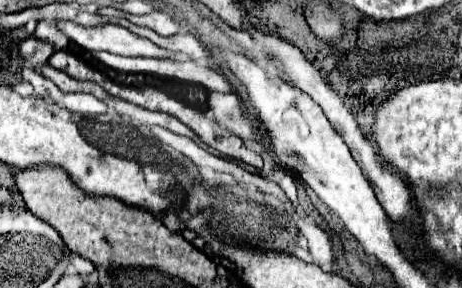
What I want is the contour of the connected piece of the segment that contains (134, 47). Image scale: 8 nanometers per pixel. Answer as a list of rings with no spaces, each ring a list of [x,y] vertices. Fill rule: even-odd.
[[[59,20],[55,26],[75,44],[81,48],[93,52],[93,50],[105,50],[119,56],[149,56],[149,58],[169,58],[169,50],[163,50],[149,42],[147,38],[141,38],[133,32],[129,32],[123,26],[115,24],[103,24],[95,28],[85,28],[75,22]]]

